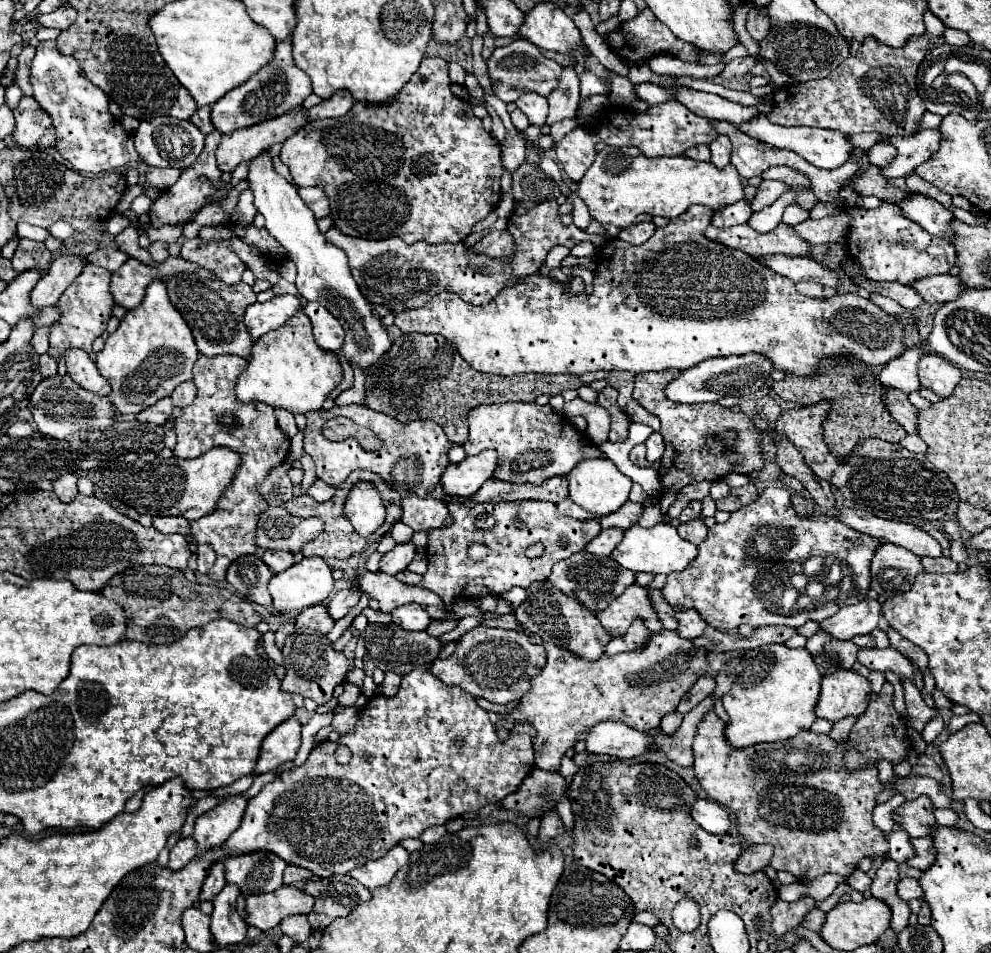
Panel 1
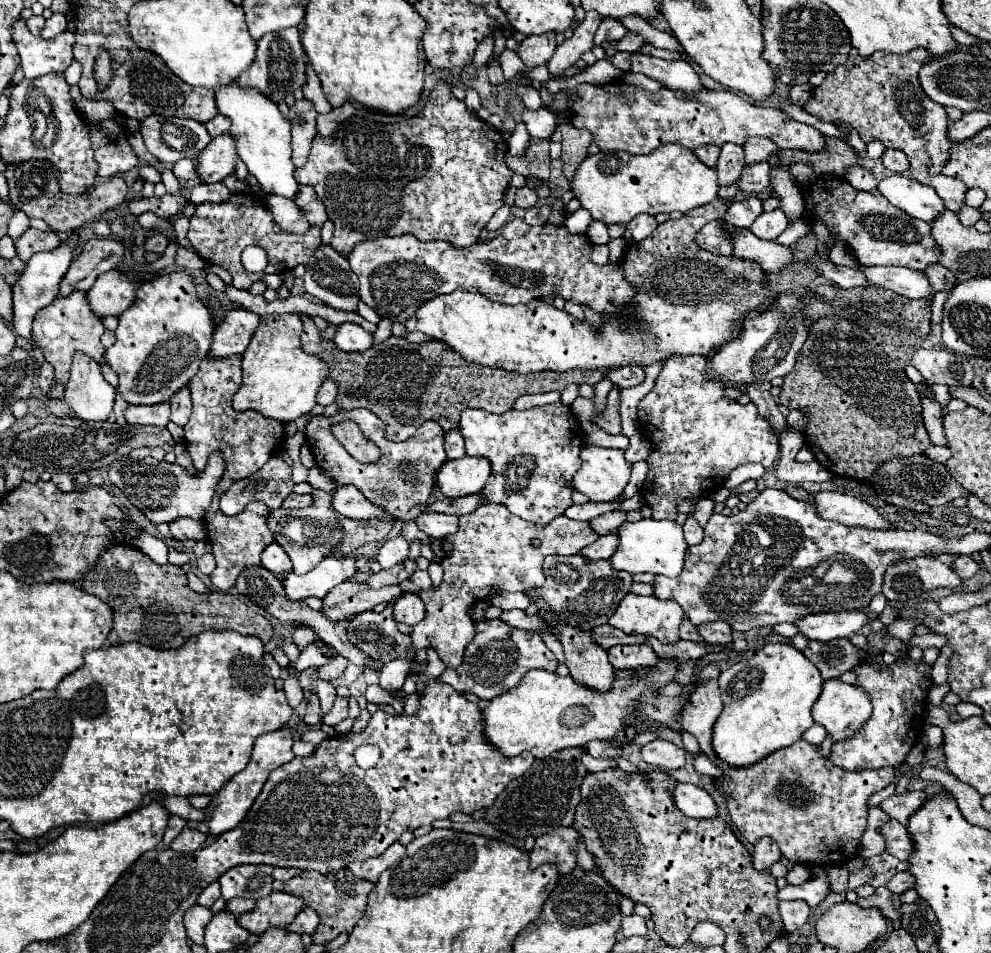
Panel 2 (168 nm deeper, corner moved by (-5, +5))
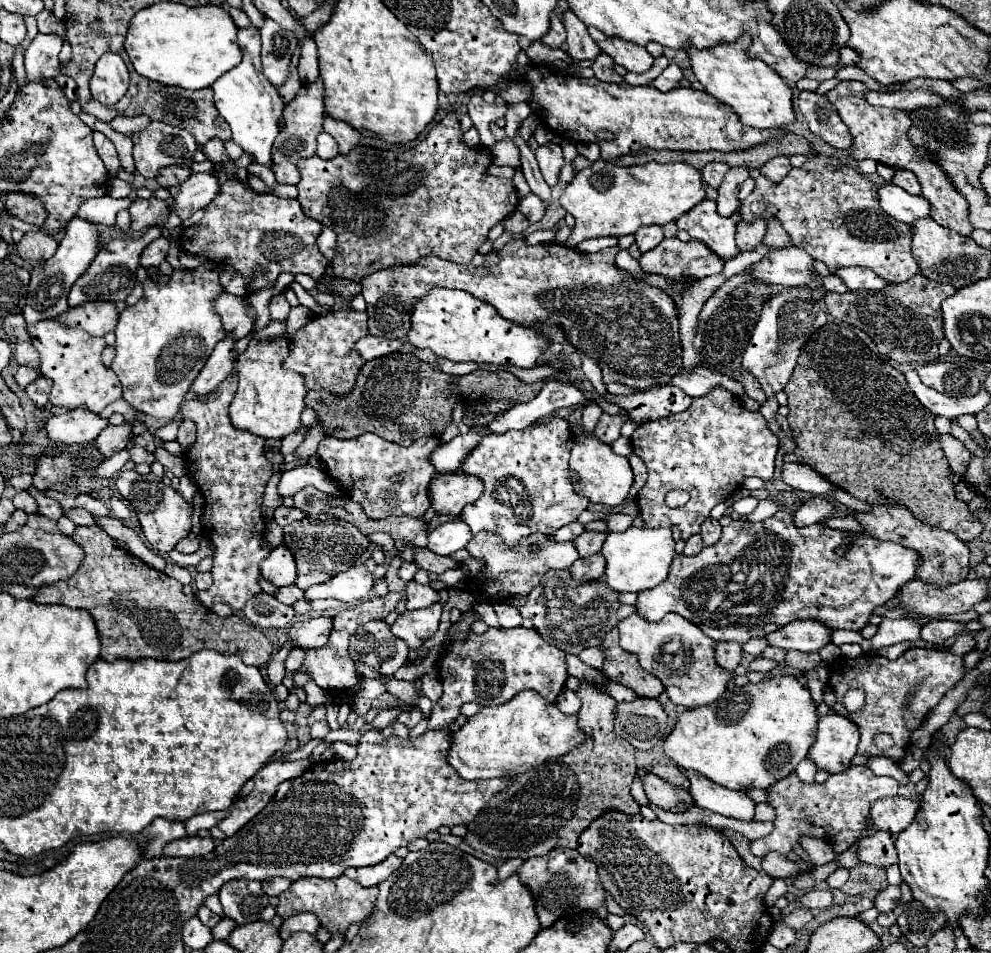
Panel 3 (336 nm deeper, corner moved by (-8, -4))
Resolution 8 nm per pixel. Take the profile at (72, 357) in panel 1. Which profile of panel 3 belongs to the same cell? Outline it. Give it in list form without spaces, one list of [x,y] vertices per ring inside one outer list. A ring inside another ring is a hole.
[[[72,409],[62,415],[52,415],[46,421],[48,437],[52,445],[86,445],[108,425],[108,419],[102,419],[90,409]]]

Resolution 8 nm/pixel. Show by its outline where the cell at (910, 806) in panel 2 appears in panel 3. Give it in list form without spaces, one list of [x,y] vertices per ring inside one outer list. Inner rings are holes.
[[[900,795],[884,797],[872,805],[870,817],[872,817],[876,829],[900,833],[912,823],[912,819],[918,813],[918,807],[920,807],[920,803],[900,797]]]

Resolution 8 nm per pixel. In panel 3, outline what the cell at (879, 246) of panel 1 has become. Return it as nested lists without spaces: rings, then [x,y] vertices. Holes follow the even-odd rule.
[[[824,155],[808,157],[802,167],[792,169],[780,183],[758,177],[754,191],[742,203],[740,217],[748,223],[754,219],[778,217],[792,237],[792,243],[804,247],[816,261],[822,261],[830,273],[858,265],[872,269],[890,283],[902,283],[920,273],[918,259],[912,255],[910,247],[910,225],[882,213],[872,183],[856,169],[840,165],[836,159]]]

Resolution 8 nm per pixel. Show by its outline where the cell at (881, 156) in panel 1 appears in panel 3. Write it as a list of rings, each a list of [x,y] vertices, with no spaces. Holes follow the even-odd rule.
[[[896,169],[894,173],[894,179],[892,179],[894,185],[906,189],[908,193],[914,193],[914,195],[920,195],[920,183],[916,179],[916,175],[908,169]]]

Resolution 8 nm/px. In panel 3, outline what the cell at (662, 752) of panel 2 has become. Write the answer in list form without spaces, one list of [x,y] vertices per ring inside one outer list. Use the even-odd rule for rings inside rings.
[[[684,771],[684,773],[686,773],[686,779],[690,781],[692,797],[696,799],[696,803],[700,807],[720,813],[724,817],[752,821],[756,803],[752,799],[748,799],[742,791],[726,789],[698,773],[690,773],[690,771]]]

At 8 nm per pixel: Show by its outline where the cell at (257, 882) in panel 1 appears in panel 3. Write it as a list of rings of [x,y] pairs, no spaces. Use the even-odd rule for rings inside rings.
[[[228,881],[218,891],[226,917],[238,925],[260,919],[262,909],[268,905],[268,897],[262,891],[262,881]]]

